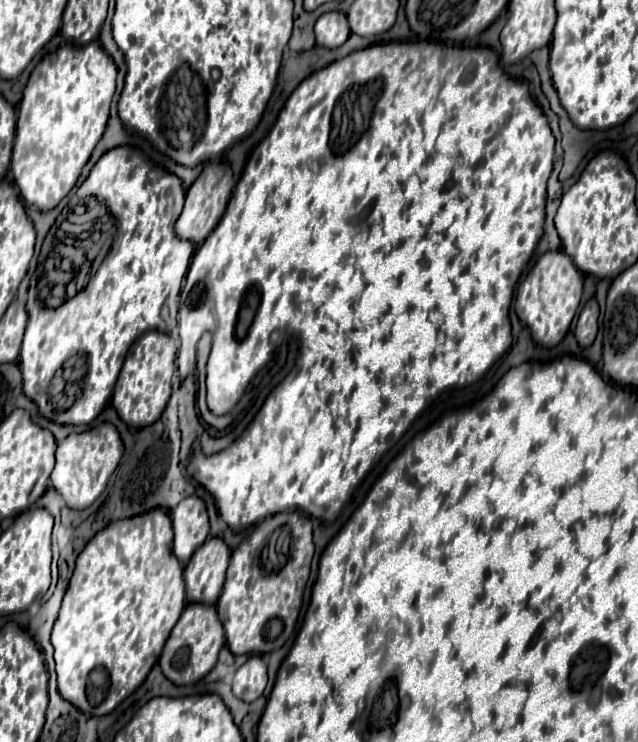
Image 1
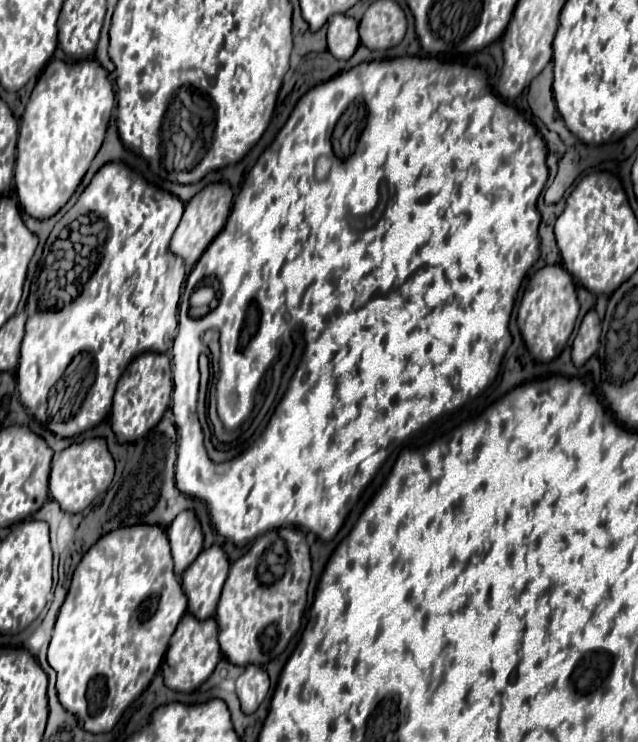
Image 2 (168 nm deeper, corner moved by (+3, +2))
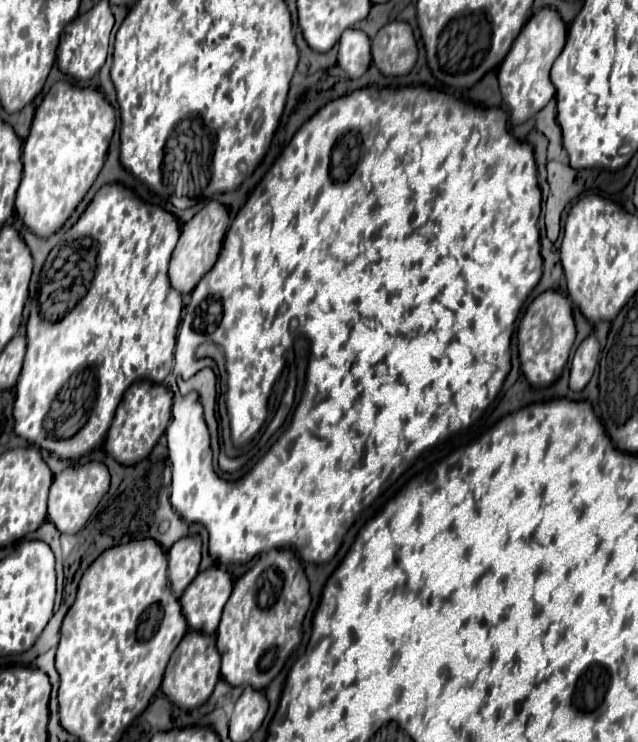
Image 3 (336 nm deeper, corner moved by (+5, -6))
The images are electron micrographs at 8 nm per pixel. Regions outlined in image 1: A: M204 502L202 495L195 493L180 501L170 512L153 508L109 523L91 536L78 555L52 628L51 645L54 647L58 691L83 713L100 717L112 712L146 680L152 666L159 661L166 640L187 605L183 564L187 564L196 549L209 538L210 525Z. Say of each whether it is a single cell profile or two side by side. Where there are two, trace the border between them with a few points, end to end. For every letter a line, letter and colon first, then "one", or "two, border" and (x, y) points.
A: two, border (169, 512), (168, 515), (172, 525), (172, 552), (182, 564)

